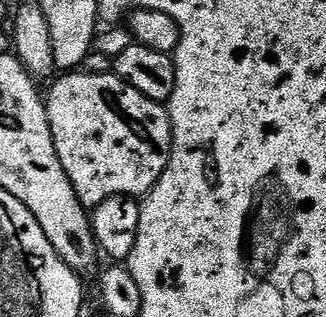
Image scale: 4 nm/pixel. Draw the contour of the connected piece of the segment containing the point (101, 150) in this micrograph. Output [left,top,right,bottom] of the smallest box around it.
[44,71,174,207]

